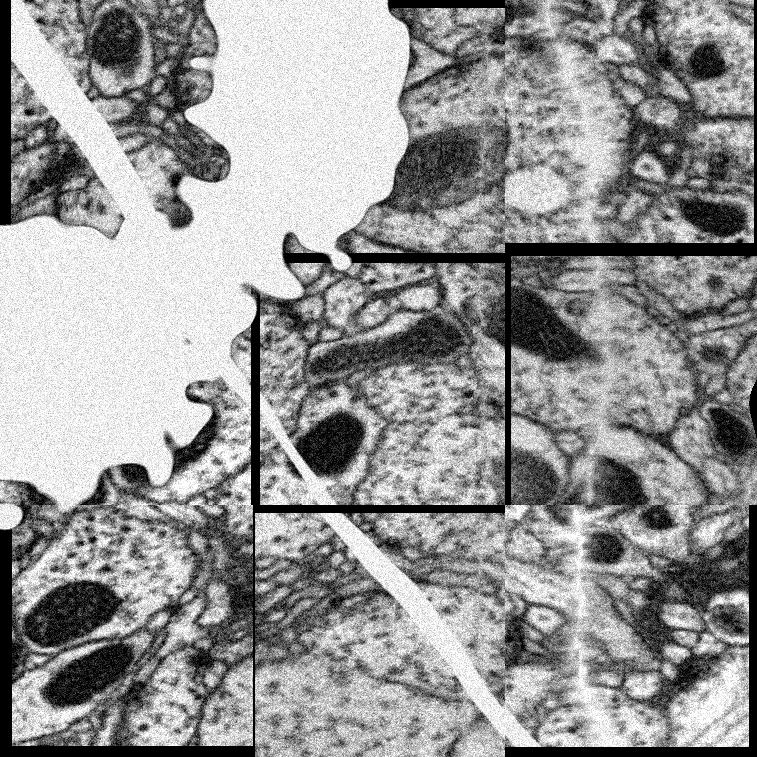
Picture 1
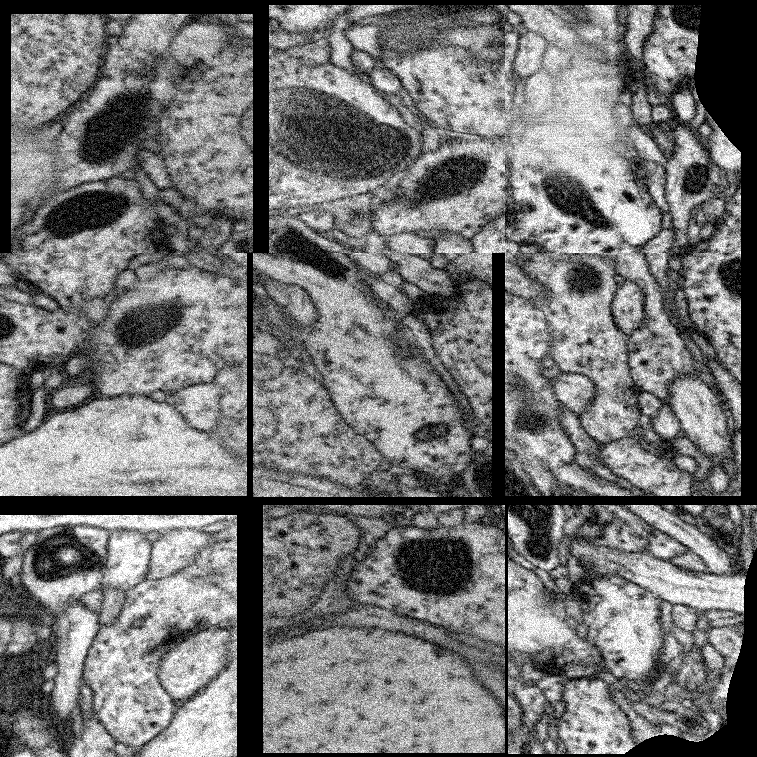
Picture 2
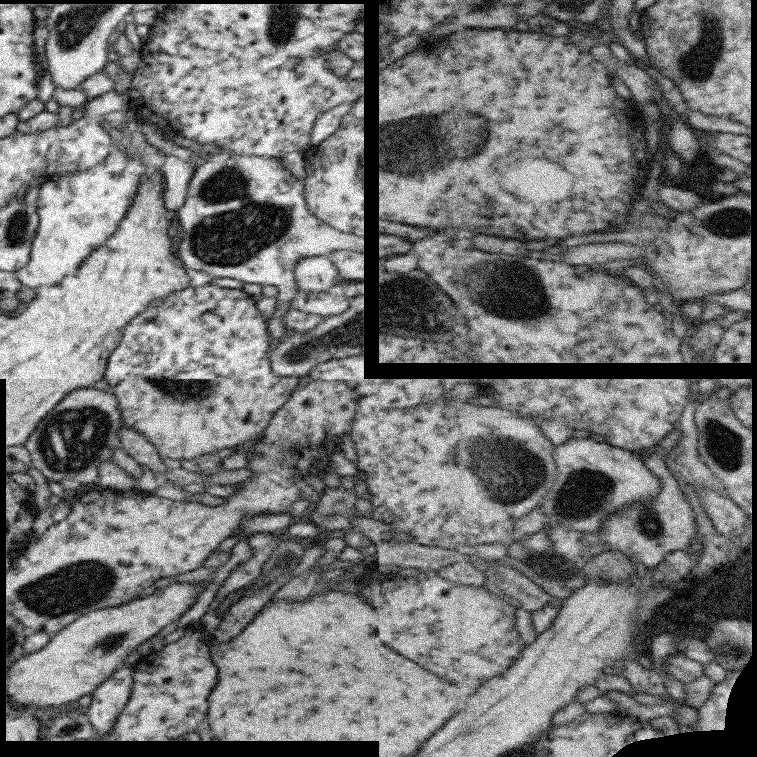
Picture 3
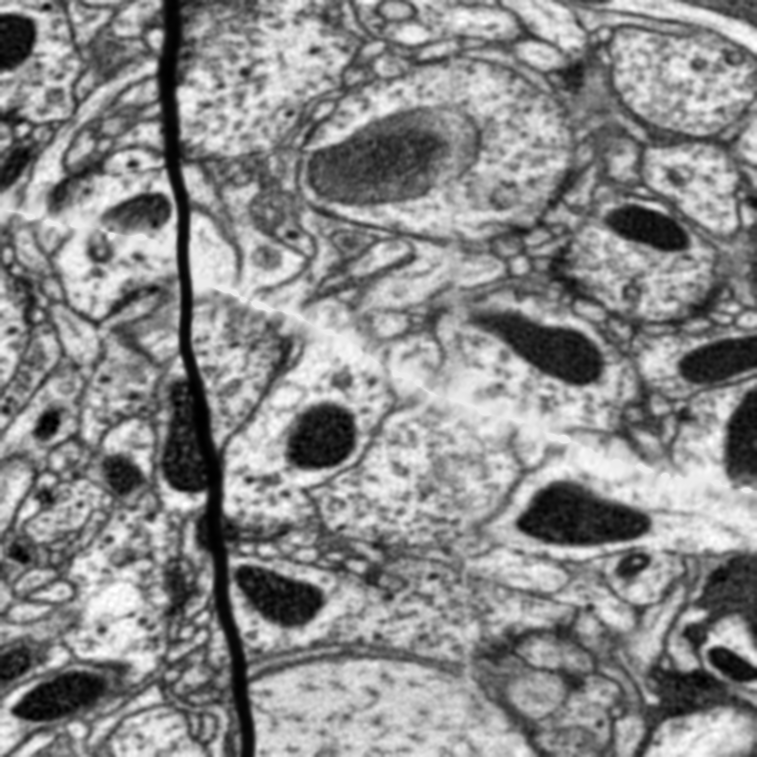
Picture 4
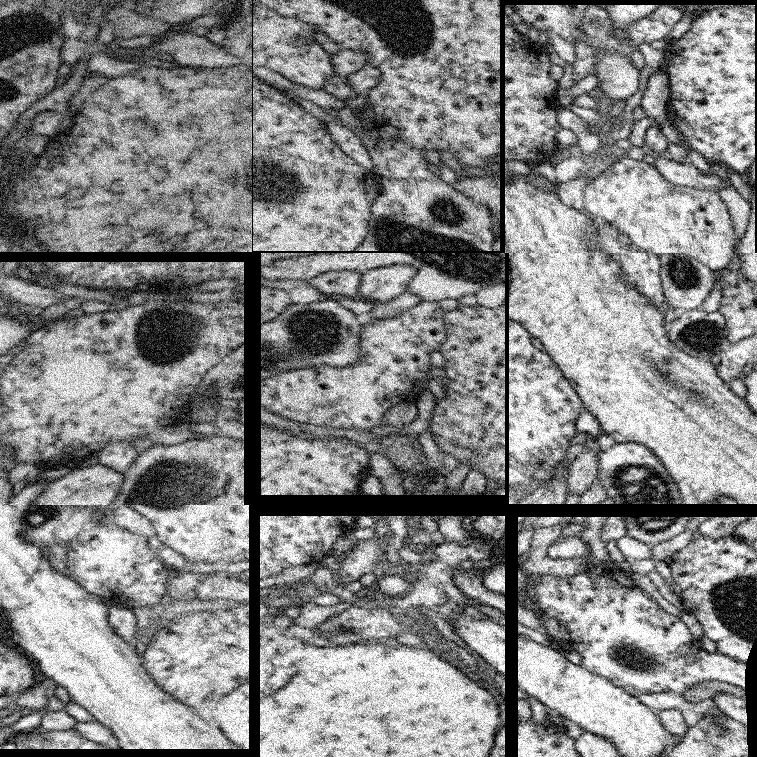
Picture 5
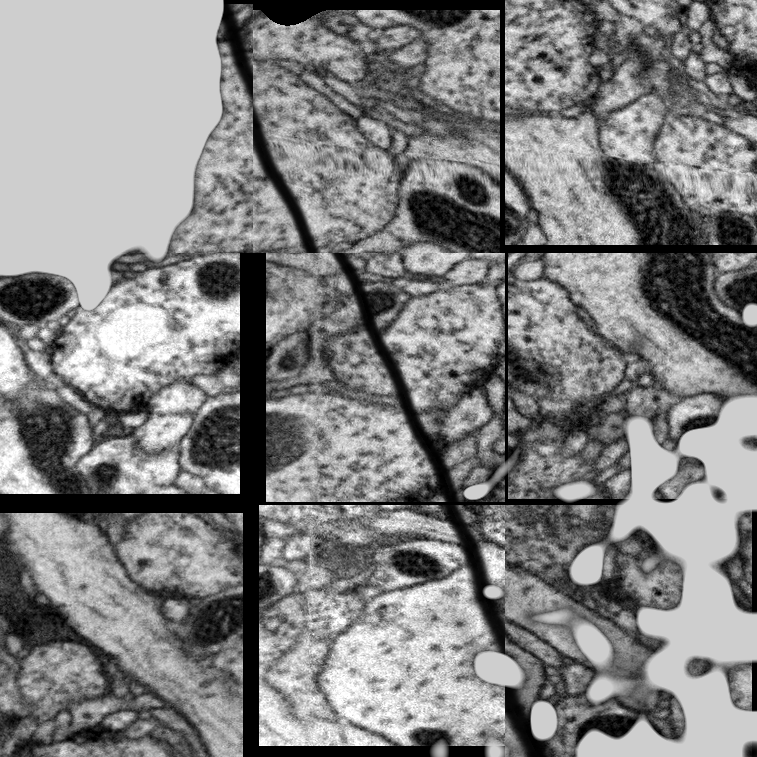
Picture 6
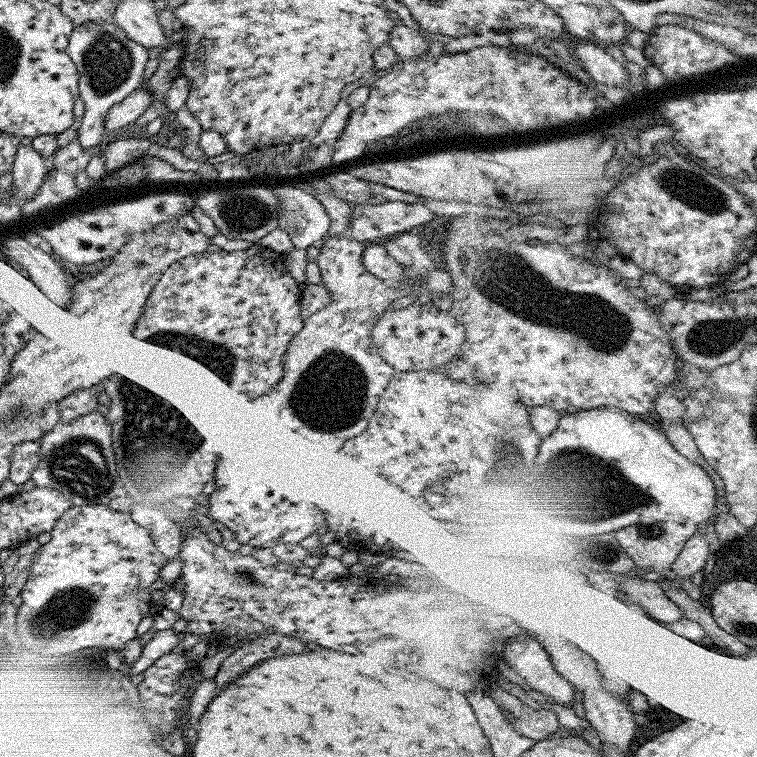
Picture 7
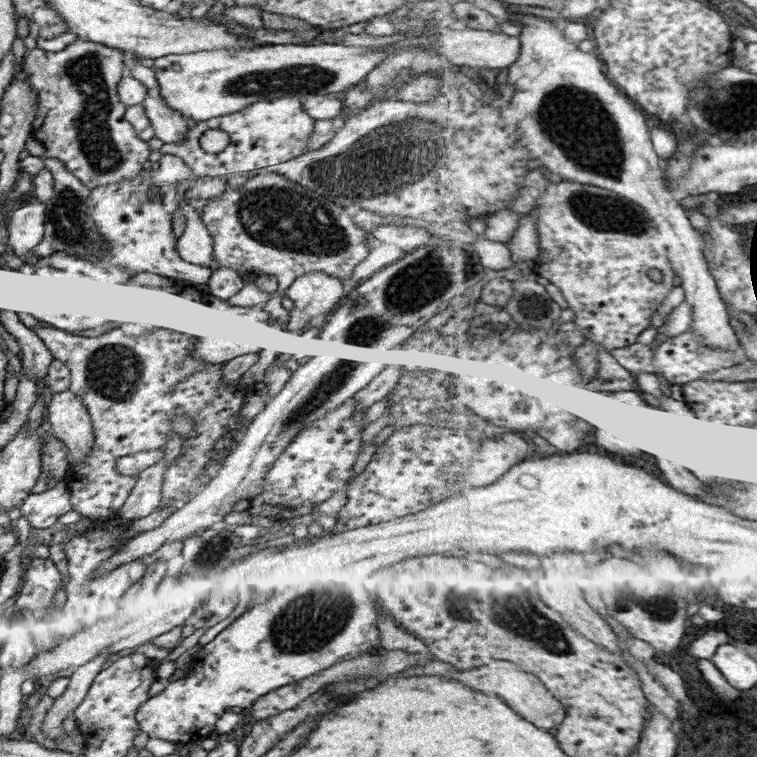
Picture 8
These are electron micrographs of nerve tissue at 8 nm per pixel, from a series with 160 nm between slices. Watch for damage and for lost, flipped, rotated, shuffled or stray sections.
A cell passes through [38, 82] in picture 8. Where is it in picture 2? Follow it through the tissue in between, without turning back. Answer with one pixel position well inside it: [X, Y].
[590, 87]

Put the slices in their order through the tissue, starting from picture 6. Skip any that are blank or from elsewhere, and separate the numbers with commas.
6, 5, 3, 1, 7, 4, 2, 8

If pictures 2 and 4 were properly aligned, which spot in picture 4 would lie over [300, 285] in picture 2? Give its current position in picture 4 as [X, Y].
[386, 321]

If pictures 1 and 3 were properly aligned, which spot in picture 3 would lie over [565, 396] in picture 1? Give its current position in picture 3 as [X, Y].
[545, 389]

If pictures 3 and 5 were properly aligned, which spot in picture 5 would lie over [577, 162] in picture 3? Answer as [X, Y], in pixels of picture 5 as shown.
[123, 199]

